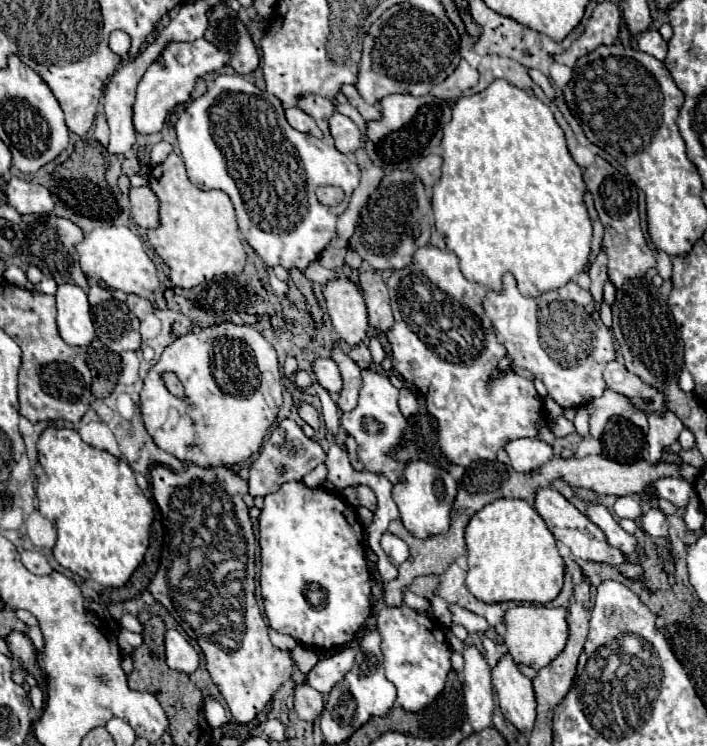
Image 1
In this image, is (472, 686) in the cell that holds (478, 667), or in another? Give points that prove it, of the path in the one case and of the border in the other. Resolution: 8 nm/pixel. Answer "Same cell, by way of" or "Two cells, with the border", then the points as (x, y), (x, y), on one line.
Same cell, by way of (473, 677)

